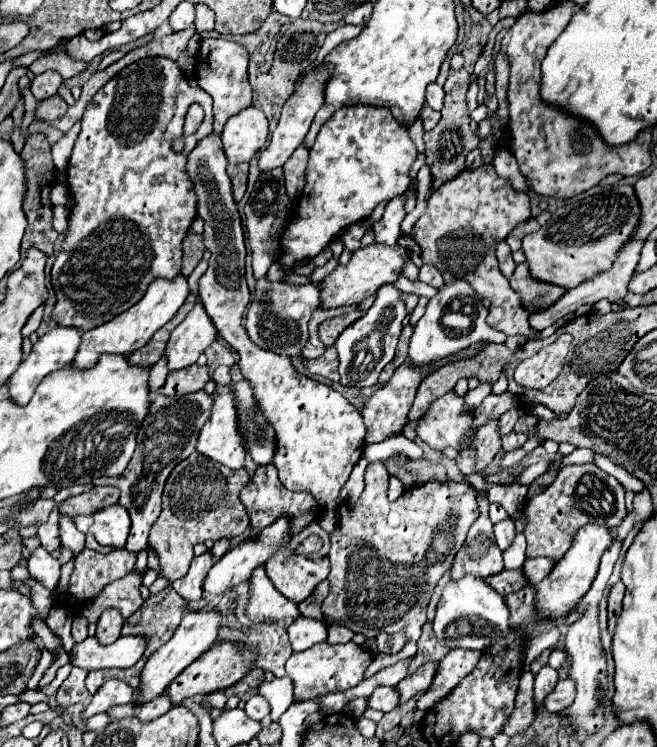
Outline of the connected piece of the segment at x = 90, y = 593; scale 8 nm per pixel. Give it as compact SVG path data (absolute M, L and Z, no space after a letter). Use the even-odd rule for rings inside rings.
M84 548L74 562L74 572L70 576L70 590L68 590L68 604L86 604L92 600L100 590L124 578L134 570L136 554L122 550L112 550L108 554L100 554L94 550Z

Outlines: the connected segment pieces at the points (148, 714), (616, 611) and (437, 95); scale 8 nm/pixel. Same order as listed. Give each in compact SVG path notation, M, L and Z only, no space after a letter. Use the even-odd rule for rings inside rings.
M164 692L162 696L158 696L158 700L150 700L150 702L142 704L142 706L140 706L140 712L136 712L136 716L138 716L140 720L148 722L148 720L154 720L154 718L166 714L170 708L172 708L170 698L168 698L166 692Z
M616 582L608 596L608 630L610 630L610 634L616 632L616 620L622 612L622 598L624 598L624 584Z
M430 82L426 88L426 104L434 110L440 110L442 102L444 102L444 88L436 82Z

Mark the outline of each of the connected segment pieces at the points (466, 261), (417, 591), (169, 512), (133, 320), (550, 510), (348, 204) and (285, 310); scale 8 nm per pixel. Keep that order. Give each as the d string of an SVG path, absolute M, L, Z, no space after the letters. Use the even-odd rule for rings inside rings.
M482 164L476 170L464 170L460 172L454 180L448 180L446 184L442 184L442 188L438 188L430 202L428 208L424 212L424 216L420 216L420 220L414 224L414 238L418 242L418 246L422 248L422 260L424 264L432 264L436 266L442 276L444 276L444 284L450 284L454 280L466 280L478 298L486 298L490 300L490 314L488 314L488 324L494 330L500 330L507 336L524 335L528 340L537 336L537 331L529 324L530 312L526 312L520 304L520 296L508 286L506 278L500 274L498 270L498 260L496 260L496 244L502 242L516 224L526 222L532 218L530 212L530 198L524 192L516 192L508 180L500 178L494 170L492 164Z
M382 462L368 464L364 478L366 488L362 496L356 502L344 502L338 508L338 526L330 534L330 594L322 602L322 612L328 624L344 624L356 634L360 632L364 636L378 636L380 632L402 632L408 642L418 642L420 630L426 622L426 606L430 602L434 586L452 566L458 548L466 540L468 528L480 516L476 504L476 490L470 484L458 484L452 480L426 482L422 486L406 490L396 502L390 502L386 498L386 480L390 480L390 474ZM376 554L382 554L382 578L370 578L370 574L374 574L374 564L380 562Z
M196 452L182 460L168 476L164 496L162 496L162 512L150 530L148 546L154 548L160 556L160 574L168 580L182 578L188 572L190 560L194 558L192 548L198 542L206 542L212 538L232 538L242 534L250 524L246 516L246 508L238 500L238 490L242 490L250 482L250 476L244 468L230 470L216 460L206 456L198 456Z
M182 274L174 276L172 280L154 280L138 304L134 304L126 312L118 314L114 320L82 334L82 344L80 344L80 350L78 350L72 366L84 370L84 368L90 368L102 352L128 356L130 352L142 348L142 344L146 344L152 338L152 334L158 328L162 328L178 312L178 308L184 304L188 294L190 294L188 280Z
M594 464L562 468L556 480L544 492L528 498L524 504L524 536L528 540L526 558L546 556L558 562L570 548L574 532L588 522L598 522L608 528L616 528L626 516L624 492L624 486L614 476L606 474Z
M346 106L320 128L306 166L306 186L282 234L280 264L290 270L302 258L314 258L344 228L368 218L382 202L400 196L410 186L410 168L418 156L408 128L386 106Z
M266 276L256 280L254 302L250 304L244 328L250 340L266 350L280 352L284 356L300 356L308 340L308 320L314 308L320 304L320 290L314 284L288 284L288 282L270 282Z

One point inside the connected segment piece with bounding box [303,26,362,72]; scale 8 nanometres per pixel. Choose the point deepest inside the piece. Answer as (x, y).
(343, 33)

